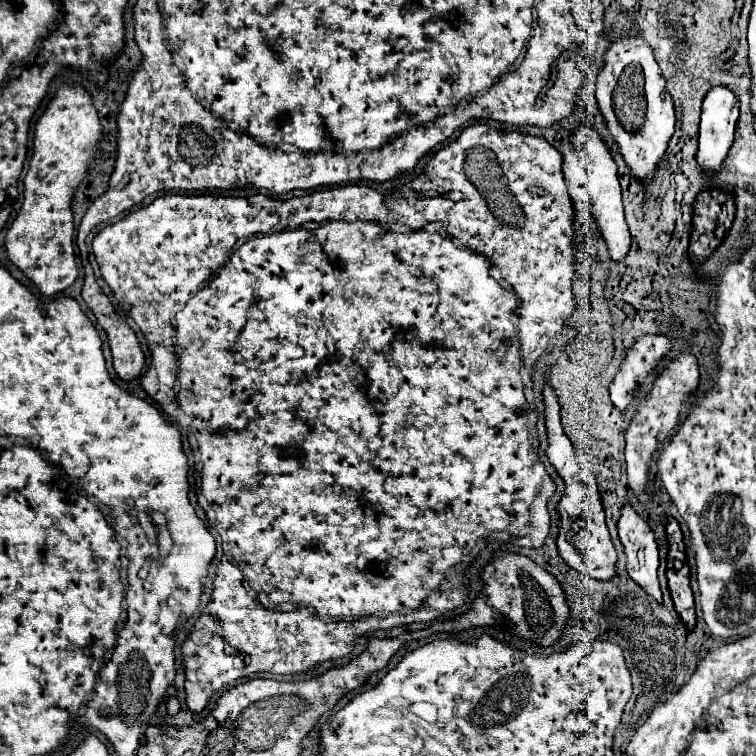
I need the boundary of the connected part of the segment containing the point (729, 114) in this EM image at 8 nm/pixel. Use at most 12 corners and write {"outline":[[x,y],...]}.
{"outline":[[727,87],[705,95],[697,163],[719,173],[735,139],[739,101]]}

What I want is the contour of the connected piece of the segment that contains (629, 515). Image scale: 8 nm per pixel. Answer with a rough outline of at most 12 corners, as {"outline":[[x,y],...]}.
{"outline":[[621,509],[619,539],[627,573],[657,603],[659,549],[649,525]]}

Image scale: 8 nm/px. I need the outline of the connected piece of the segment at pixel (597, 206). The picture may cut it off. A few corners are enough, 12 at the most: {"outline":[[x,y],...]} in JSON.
{"outline":[[583,125],[573,147],[589,175],[591,209],[613,261],[631,249],[617,165]]}

